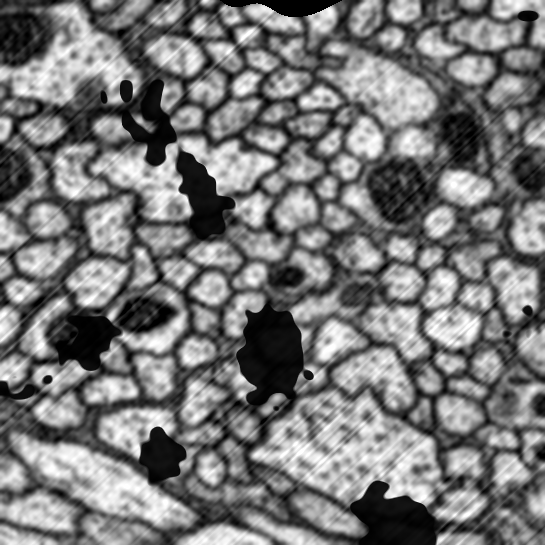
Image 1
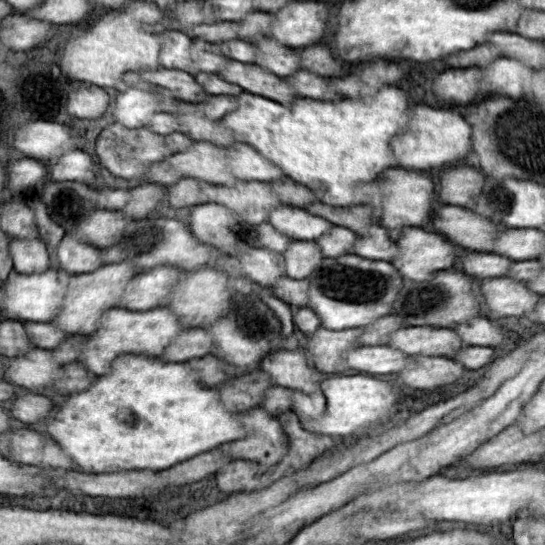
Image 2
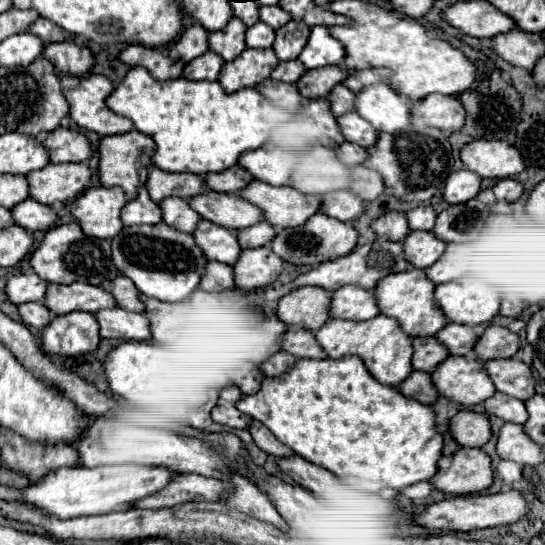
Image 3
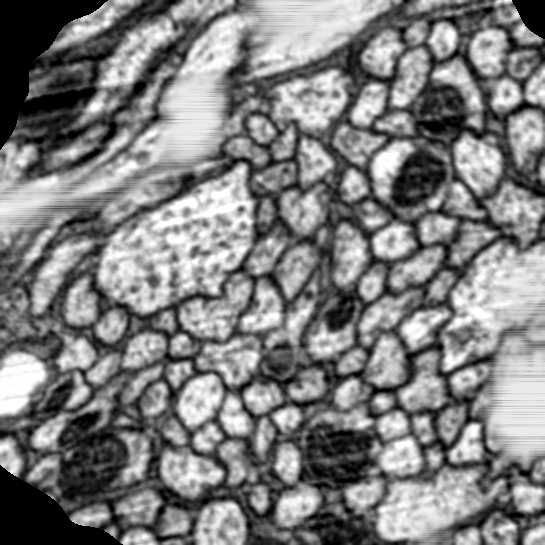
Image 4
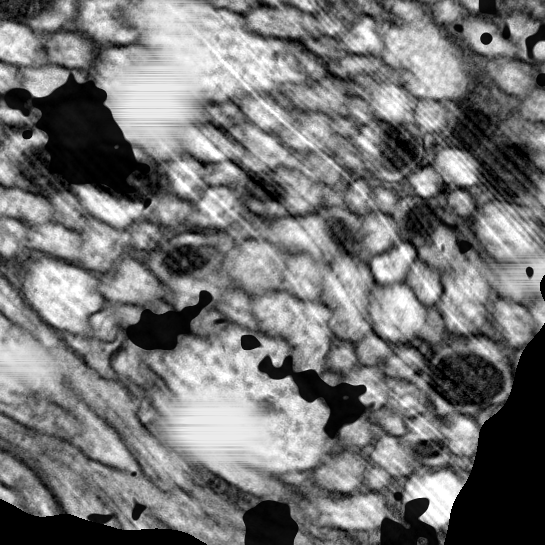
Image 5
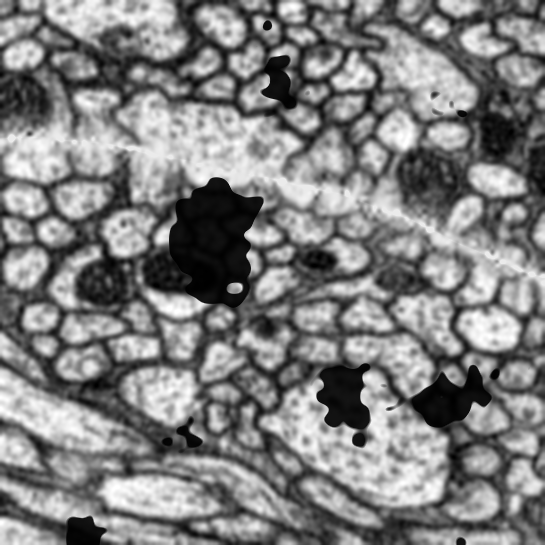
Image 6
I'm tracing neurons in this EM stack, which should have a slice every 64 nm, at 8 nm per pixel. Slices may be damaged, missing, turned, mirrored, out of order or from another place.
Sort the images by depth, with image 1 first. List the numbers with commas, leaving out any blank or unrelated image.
1, 4, 6, 3, 5, 2

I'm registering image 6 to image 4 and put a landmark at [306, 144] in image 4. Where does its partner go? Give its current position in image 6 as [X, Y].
[203, 376]

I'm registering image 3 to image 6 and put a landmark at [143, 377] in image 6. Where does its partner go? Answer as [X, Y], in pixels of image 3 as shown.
[122, 355]

